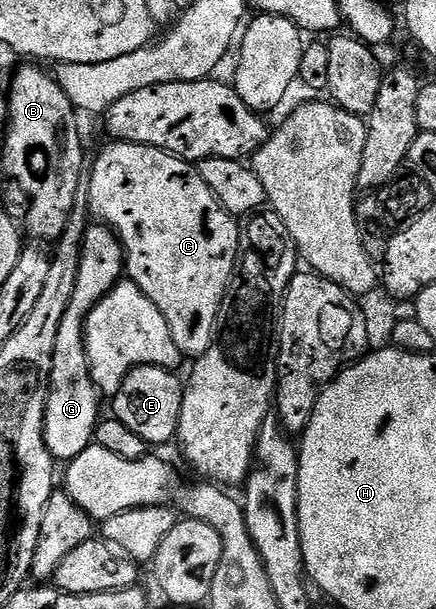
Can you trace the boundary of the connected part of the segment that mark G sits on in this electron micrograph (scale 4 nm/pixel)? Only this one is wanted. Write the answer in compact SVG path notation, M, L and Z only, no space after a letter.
M90 224L83 235L79 275L75 279L75 293L67 315L59 327L59 339L55 339L53 370L49 380L49 394L45 404L45 442L54 462L68 463L89 445L94 444L97 423L102 416L102 394L89 374L89 357L85 354L85 321L89 313L110 293L125 273L125 249L121 240L108 225Z

